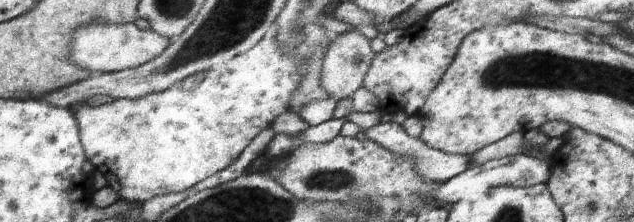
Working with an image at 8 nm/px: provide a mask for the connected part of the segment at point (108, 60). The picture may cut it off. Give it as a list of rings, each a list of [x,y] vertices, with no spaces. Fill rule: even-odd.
[[[86,23],[74,31],[70,61],[95,74],[134,69],[158,57],[171,42],[153,30],[140,30],[134,23]]]

